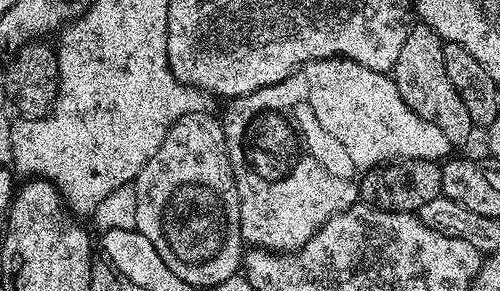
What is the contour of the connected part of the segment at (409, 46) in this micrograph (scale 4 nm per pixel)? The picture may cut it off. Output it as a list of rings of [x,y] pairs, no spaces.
[[[417,23],[406,34],[406,42],[402,42],[402,50],[398,53],[398,62],[390,75],[396,81],[398,94],[402,94],[402,102],[418,114],[418,118],[426,118],[426,122],[434,122],[442,134],[454,146],[460,146],[471,138],[474,133],[474,125],[470,122],[470,114],[458,98],[458,90],[450,83],[450,77],[446,75],[446,62],[444,61],[445,41],[427,24]]]

